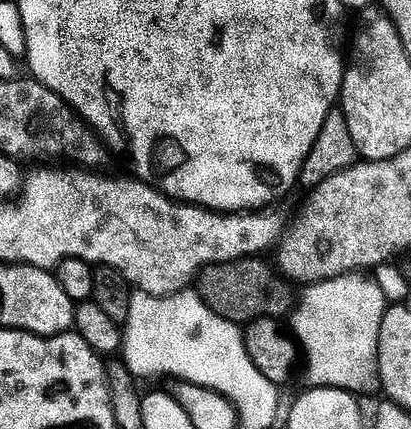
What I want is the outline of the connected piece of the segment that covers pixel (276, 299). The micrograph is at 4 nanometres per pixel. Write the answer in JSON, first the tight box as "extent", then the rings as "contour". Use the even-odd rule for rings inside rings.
{"extent":[196,259,296,327],"contour":[[[243,259],[241,261],[225,261],[223,265],[210,265],[203,269],[196,278],[196,292],[220,319],[228,319],[233,325],[245,327],[252,321],[258,321],[261,317],[273,317],[275,319],[285,318],[285,313],[290,308],[295,308],[296,293],[293,293],[291,282],[279,273],[273,264],[265,265],[262,259]]]}

